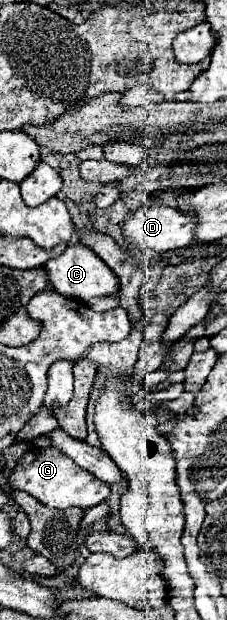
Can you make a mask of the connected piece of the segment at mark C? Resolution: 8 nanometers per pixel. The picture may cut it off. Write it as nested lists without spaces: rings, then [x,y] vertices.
[[[71,242],[63,254],[51,258],[45,266],[47,272],[47,280],[53,286],[55,292],[67,296],[67,298],[79,298],[83,302],[95,298],[95,296],[113,296],[119,290],[119,282],[117,276],[111,274],[111,270],[101,262],[101,258],[87,246],[83,246],[83,242]]]

